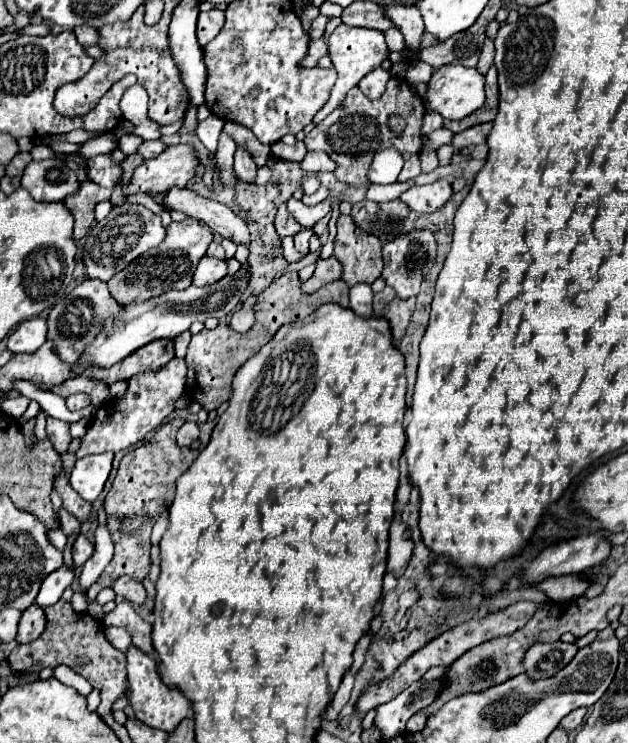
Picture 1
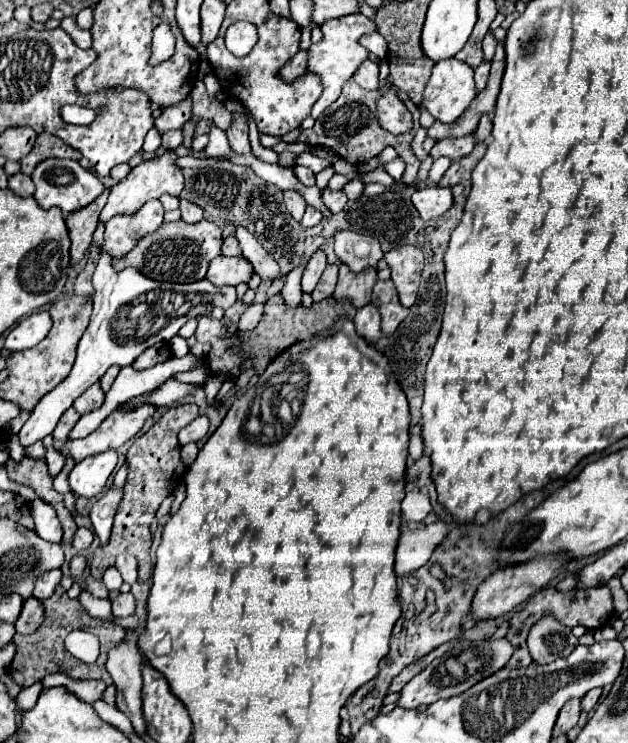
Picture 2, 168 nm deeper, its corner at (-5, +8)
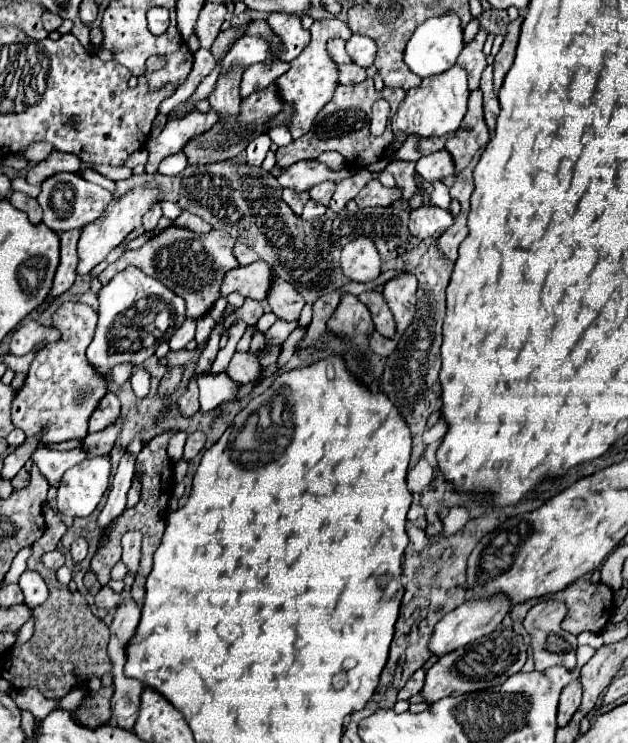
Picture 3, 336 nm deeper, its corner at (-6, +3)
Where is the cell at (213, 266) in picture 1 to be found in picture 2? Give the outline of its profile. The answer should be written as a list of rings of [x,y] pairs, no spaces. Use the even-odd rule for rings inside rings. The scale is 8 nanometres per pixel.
[[[220,256],[210,262],[208,268],[208,280],[214,286],[238,286],[238,284],[248,284],[252,278],[254,270],[252,264],[248,264],[242,256],[240,258],[228,258]]]

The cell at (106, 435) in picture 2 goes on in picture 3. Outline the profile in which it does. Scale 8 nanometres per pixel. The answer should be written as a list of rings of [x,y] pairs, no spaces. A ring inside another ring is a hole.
[[[43,445],[33,453],[31,461],[37,463],[39,471],[49,479],[49,485],[57,485],[67,469],[85,461],[87,457],[89,457],[89,453],[83,447],[71,449],[71,451],[57,451],[57,449]]]

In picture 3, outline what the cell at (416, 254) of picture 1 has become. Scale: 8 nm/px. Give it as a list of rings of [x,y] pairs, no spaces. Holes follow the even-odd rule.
[[[401,271],[397,277],[385,283],[383,295],[387,299],[391,313],[395,315],[397,333],[403,333],[415,317],[415,291],[417,291],[417,277],[409,271]]]

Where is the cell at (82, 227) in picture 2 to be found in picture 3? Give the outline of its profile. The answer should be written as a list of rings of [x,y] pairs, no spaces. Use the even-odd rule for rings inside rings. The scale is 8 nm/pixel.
[[[81,231],[61,233],[61,263],[55,273],[51,297],[59,297],[61,293],[65,293],[77,277],[77,239],[79,235]]]

